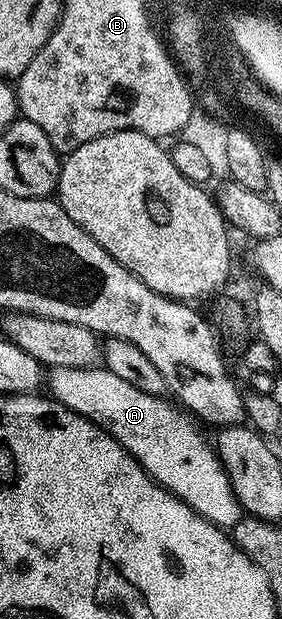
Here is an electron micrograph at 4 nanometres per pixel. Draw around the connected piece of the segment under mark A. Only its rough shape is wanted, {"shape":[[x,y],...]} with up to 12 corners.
{"shape":[[101,365],[52,398],[111,433],[222,529],[243,518],[214,444],[168,398]]}

